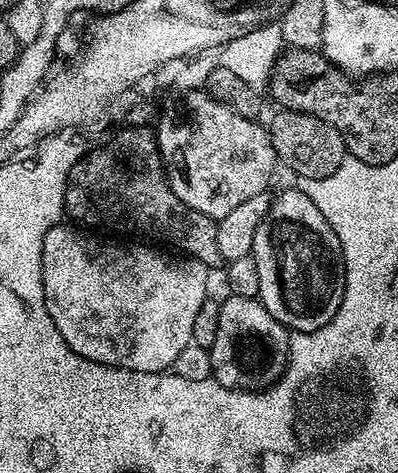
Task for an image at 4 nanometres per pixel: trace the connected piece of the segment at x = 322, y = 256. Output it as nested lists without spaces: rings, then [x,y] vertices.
[[[298,187],[287,188],[278,197],[272,199],[271,209],[265,214],[261,226],[257,226],[257,234],[253,238],[251,247],[252,258],[257,262],[257,274],[261,281],[261,290],[258,294],[259,301],[289,330],[295,332],[312,332],[337,314],[337,306],[341,306],[345,290],[345,270],[343,269],[343,251],[339,245],[339,236],[333,234],[329,222],[309,202],[309,198]]]

